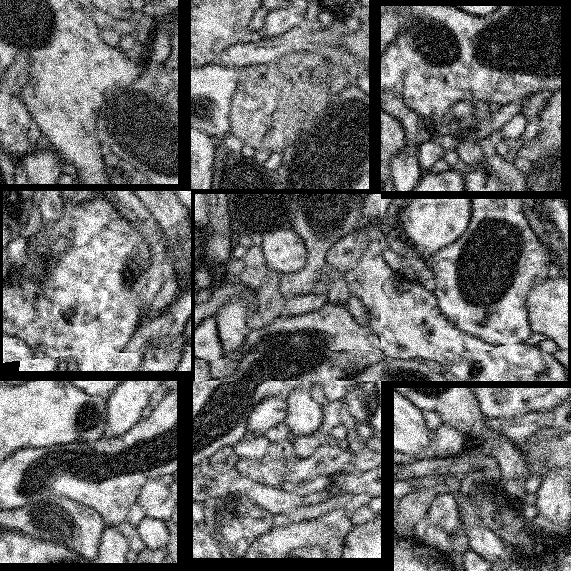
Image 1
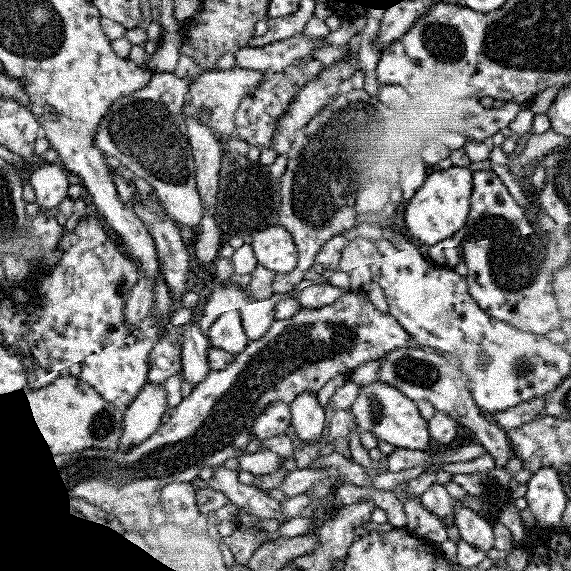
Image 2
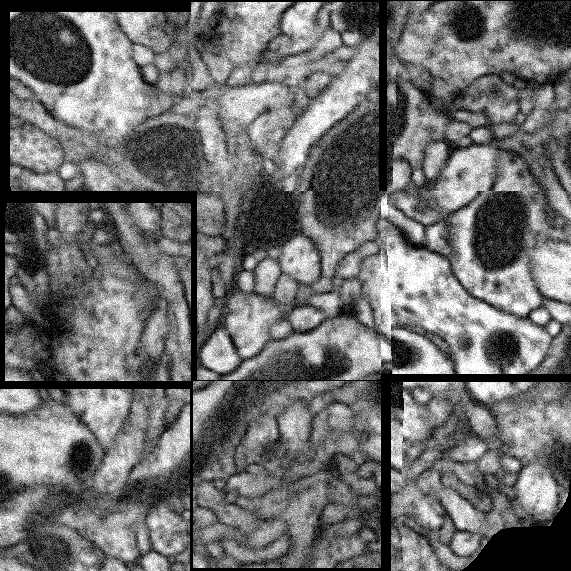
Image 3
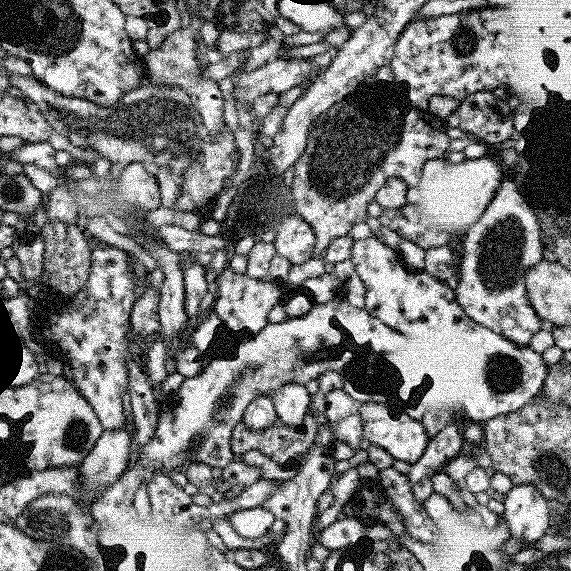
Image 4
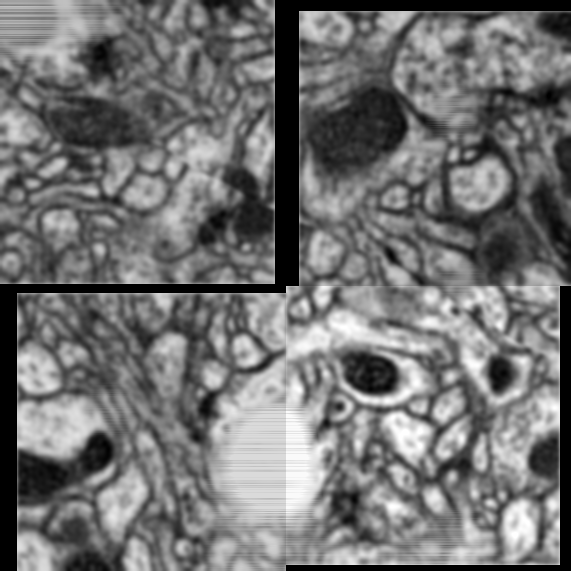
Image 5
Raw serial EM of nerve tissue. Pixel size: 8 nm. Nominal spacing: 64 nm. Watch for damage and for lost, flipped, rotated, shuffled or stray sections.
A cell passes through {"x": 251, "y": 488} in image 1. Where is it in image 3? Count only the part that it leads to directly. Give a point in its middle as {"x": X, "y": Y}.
{"x": 208, "y": 495}

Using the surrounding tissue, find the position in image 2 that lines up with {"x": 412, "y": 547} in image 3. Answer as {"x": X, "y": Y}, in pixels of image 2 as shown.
{"x": 419, "y": 559}

